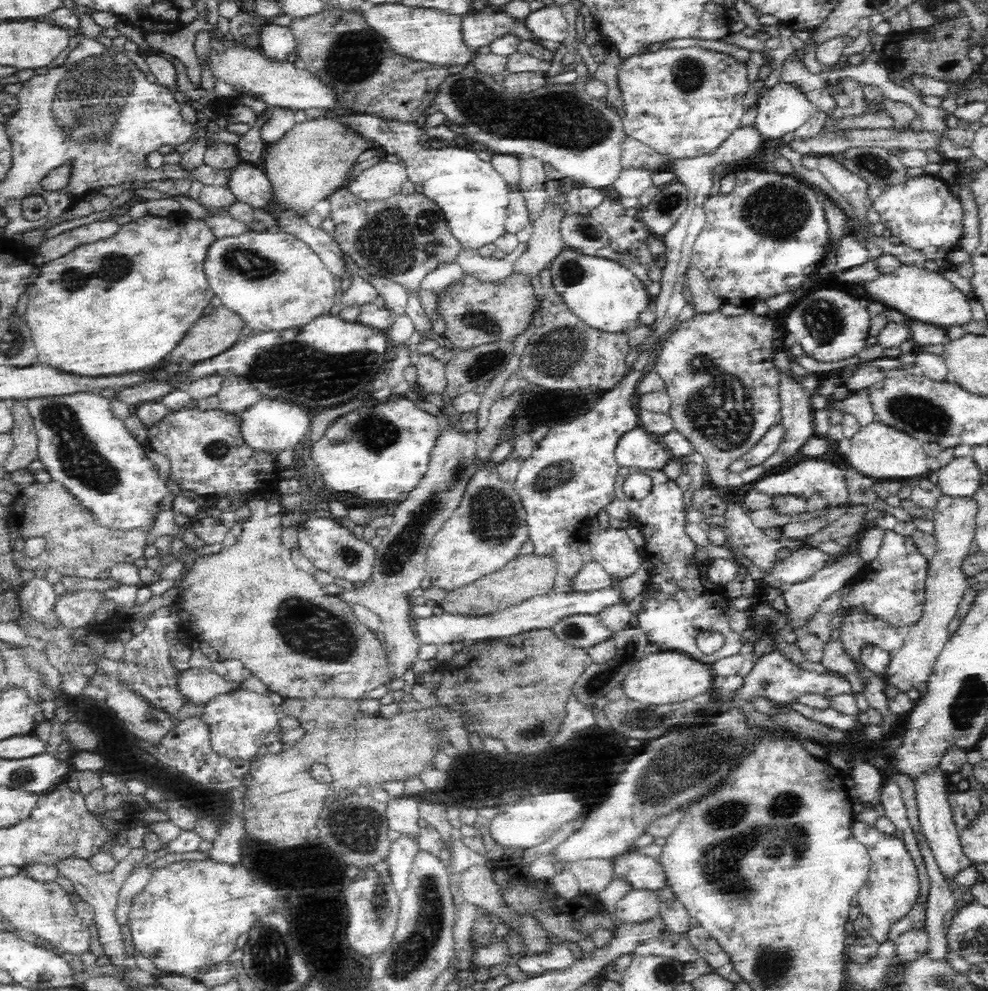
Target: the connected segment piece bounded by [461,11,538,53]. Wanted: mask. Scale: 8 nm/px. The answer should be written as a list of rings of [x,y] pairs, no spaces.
[[[504,11],[487,14],[476,12],[461,18],[462,40],[473,52],[496,43],[506,35],[522,36],[530,40],[538,38],[525,25],[525,21],[510,16]]]

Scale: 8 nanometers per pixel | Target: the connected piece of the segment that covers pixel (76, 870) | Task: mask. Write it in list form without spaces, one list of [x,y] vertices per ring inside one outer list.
[[[143,846],[131,848],[124,860],[117,863],[111,872],[104,874],[94,871],[90,861],[79,856],[58,858],[56,864],[54,864],[59,871],[59,875],[72,881],[74,889],[82,897],[82,901],[85,901],[90,907],[94,908],[93,921],[99,933],[99,943],[102,949],[104,949],[104,955],[110,957],[111,964],[114,966],[125,966],[128,962],[121,928],[116,923],[115,911],[117,910],[118,894],[126,878],[135,870],[134,866],[138,866],[146,854],[147,850]]]

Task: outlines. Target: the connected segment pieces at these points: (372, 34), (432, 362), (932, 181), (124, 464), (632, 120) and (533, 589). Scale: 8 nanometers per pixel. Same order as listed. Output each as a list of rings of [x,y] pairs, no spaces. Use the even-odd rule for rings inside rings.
[[[328,9],[327,11],[315,14],[314,16],[309,16],[301,19],[294,19],[289,26],[292,34],[295,38],[295,43],[297,44],[298,54],[300,59],[306,63],[305,69],[313,74],[315,77],[318,77],[320,81],[324,82],[325,85],[328,85],[330,89],[334,89],[336,93],[336,104],[334,106],[340,107],[342,109],[348,109],[354,113],[360,113],[361,115],[372,115],[378,116],[380,118],[389,120],[389,121],[398,121],[398,122],[407,122],[414,123],[415,120],[423,114],[424,110],[428,108],[437,97],[439,86],[451,75],[448,71],[448,66],[439,66],[439,65],[428,65],[426,62],[414,61],[410,58],[402,57],[394,53],[394,50],[390,48],[388,43],[386,43],[385,38],[376,32],[376,30],[370,28],[364,21],[362,13],[360,10],[342,10],[342,9]]]
[[[430,353],[421,355],[414,362],[417,368],[415,387],[424,393],[441,395],[446,391],[447,378],[445,364],[436,360]]]
[[[922,174],[881,187],[881,191],[873,206],[886,228],[900,238],[901,244],[923,251],[927,259],[936,262],[940,271],[952,268],[946,256],[956,249],[955,244],[961,239],[964,209],[960,200],[948,189],[948,183],[938,176]]]
[[[91,390],[68,395],[37,396],[24,399],[20,404],[27,408],[33,419],[39,441],[38,459],[48,469],[52,481],[61,482],[106,527],[129,530],[152,522],[154,514],[160,511],[158,504],[168,496],[168,488],[160,479],[155,465],[145,455],[145,445],[138,443],[124,422],[114,417],[110,399]]]
[[[704,48],[647,50],[621,60],[618,84],[622,94],[625,134],[651,149],[676,159],[708,154],[738,128],[745,114],[742,101],[749,90],[746,64]]]
[[[534,553],[520,554],[510,562],[506,562],[502,568],[498,568],[466,586],[460,586],[456,590],[446,590],[446,596],[436,604],[450,614],[462,616],[494,614],[508,606],[520,604],[522,600],[549,592],[554,584],[554,578],[556,578],[556,561],[552,557],[540,557]]]

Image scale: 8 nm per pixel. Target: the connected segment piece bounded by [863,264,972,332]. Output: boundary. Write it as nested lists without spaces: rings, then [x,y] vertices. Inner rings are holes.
[[[903,264],[894,272],[879,275],[876,280],[863,283],[863,286],[869,296],[882,302],[888,309],[898,310],[911,320],[942,327],[946,332],[948,328],[964,326],[972,321],[972,308],[968,303],[968,297],[940,274],[940,271],[929,271],[926,268]]]

